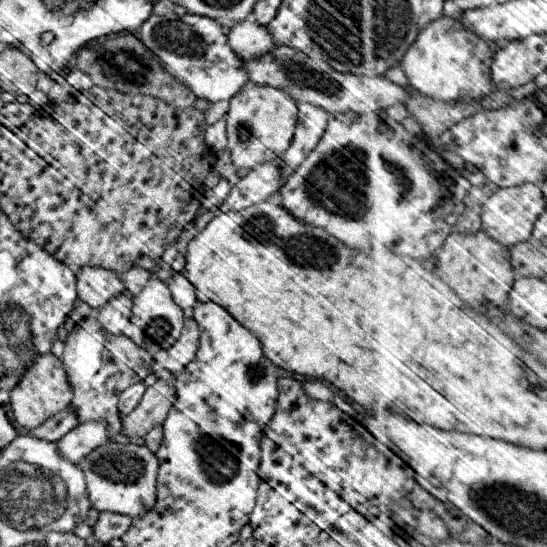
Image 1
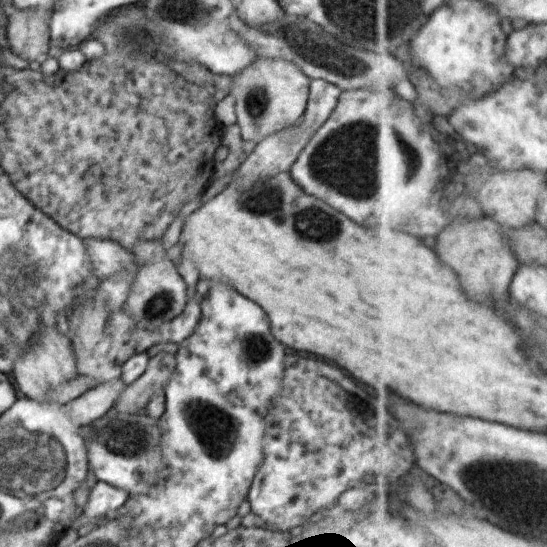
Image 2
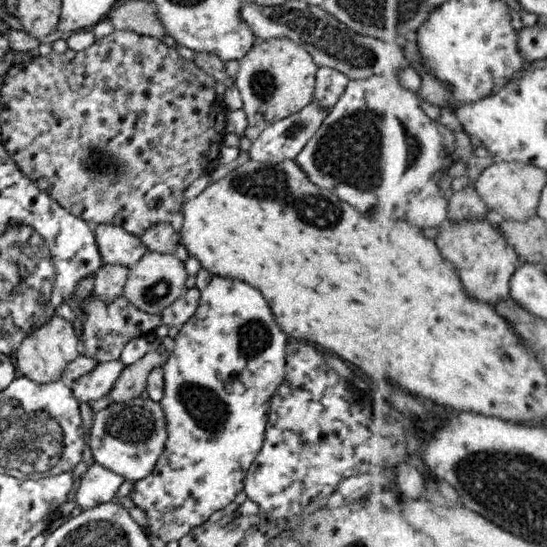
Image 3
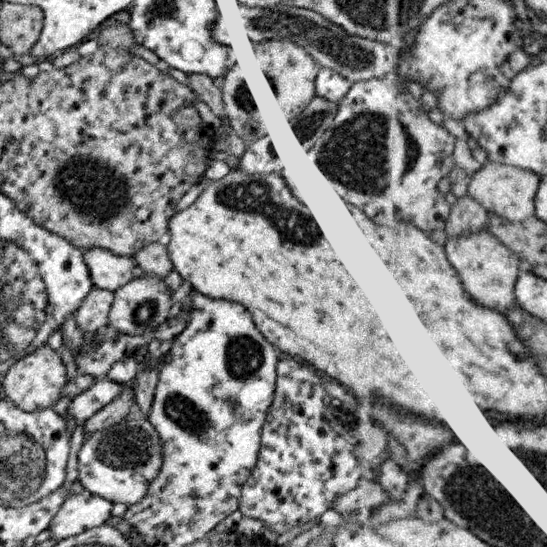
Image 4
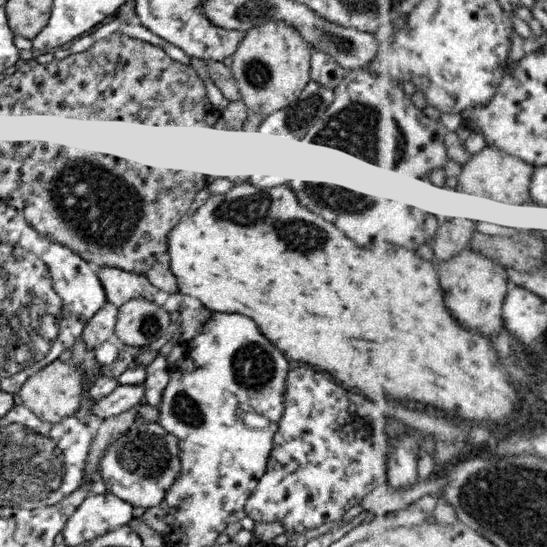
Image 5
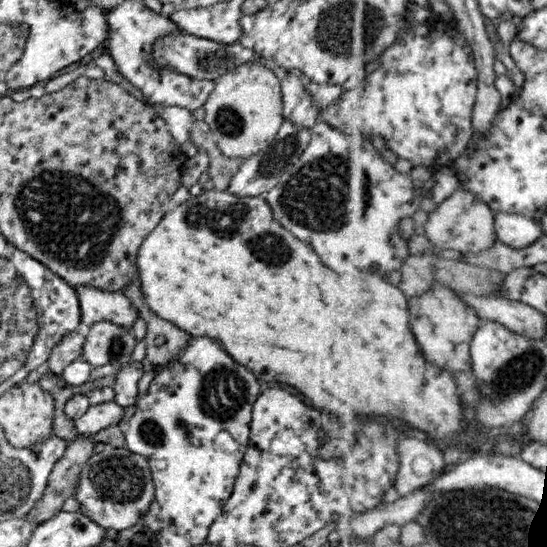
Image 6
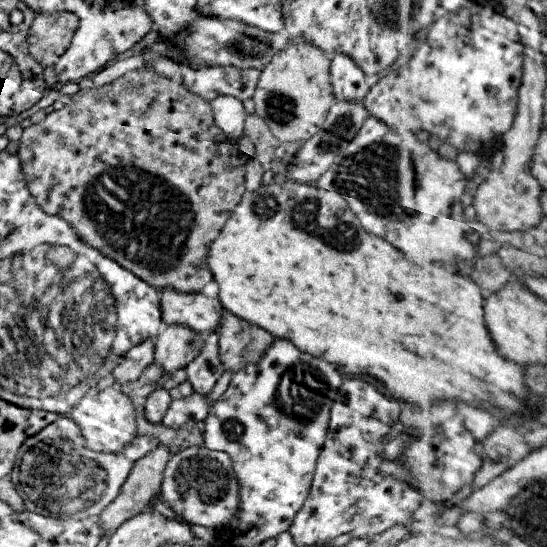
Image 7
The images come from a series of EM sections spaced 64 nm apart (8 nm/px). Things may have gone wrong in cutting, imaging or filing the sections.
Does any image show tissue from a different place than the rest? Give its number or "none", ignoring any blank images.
none

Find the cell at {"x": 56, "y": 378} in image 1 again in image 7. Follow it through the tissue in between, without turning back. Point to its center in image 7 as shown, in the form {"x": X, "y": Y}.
{"x": 106, "y": 416}

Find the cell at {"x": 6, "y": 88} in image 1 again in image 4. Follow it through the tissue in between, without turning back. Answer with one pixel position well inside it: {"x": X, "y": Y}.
{"x": 18, "y": 27}

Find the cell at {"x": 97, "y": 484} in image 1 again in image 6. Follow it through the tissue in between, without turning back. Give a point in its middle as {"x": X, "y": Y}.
{"x": 114, "y": 489}

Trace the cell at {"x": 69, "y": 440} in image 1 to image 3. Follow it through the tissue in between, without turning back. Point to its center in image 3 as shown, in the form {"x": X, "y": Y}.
{"x": 95, "y": 384}

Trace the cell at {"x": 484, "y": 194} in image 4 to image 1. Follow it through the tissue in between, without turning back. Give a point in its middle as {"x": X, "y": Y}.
{"x": 510, "y": 216}

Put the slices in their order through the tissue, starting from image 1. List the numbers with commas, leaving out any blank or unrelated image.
1, 2, 3, 4, 5, 6, 7

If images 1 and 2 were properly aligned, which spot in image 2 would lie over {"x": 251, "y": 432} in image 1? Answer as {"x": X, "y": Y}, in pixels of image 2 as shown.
{"x": 252, "y": 407}

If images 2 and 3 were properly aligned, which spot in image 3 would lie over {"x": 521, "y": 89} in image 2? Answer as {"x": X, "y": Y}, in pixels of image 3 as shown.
{"x": 528, "y": 84}

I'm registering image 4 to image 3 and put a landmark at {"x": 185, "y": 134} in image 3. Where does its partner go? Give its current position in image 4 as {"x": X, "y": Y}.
{"x": 173, "y": 151}

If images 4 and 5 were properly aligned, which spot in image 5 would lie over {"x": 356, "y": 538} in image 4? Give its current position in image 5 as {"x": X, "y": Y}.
{"x": 371, "y": 543}

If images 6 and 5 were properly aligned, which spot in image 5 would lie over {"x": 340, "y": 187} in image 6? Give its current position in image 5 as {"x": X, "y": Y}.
{"x": 369, "y": 137}

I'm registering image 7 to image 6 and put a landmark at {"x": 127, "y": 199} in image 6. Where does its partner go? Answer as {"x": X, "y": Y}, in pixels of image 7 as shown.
{"x": 200, "y": 196}

